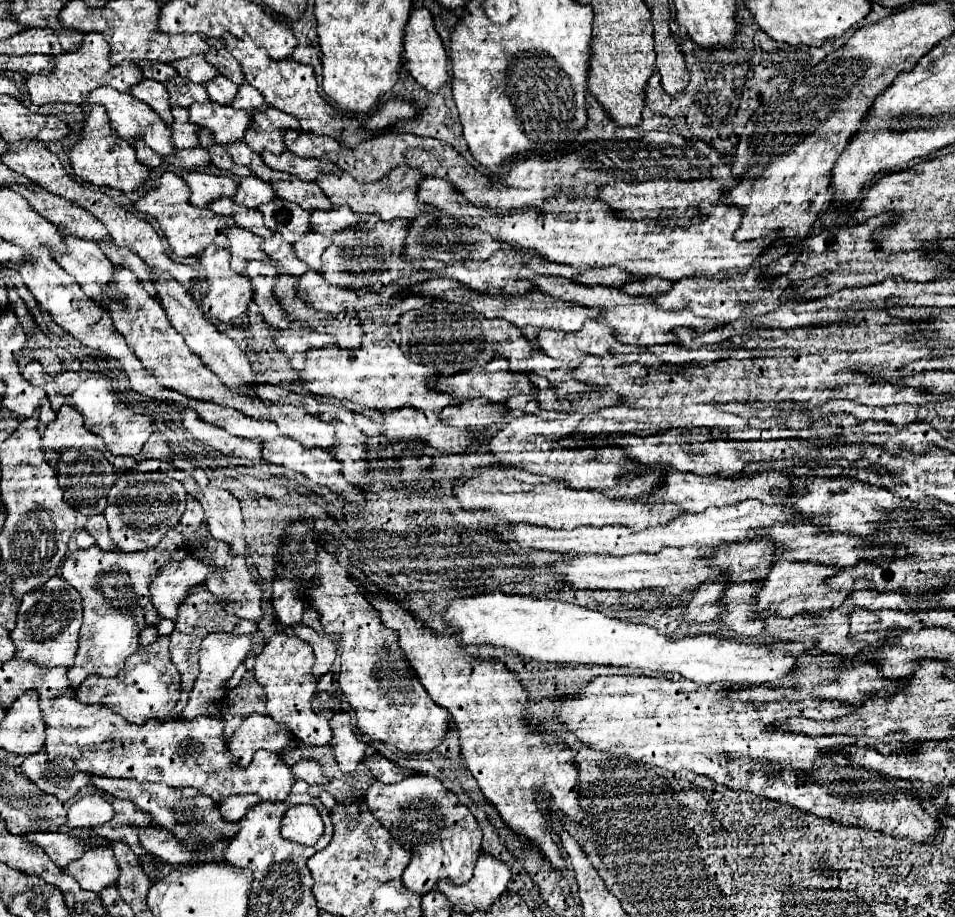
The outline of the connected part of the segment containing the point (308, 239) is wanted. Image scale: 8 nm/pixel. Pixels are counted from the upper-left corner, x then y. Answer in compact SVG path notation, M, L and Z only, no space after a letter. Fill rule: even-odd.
M308 231L308 233L302 233L302 237L292 247L294 247L294 253L298 255L298 259L302 259L310 269L320 271L322 269L320 255L324 253L324 249L328 245L330 245L330 237Z

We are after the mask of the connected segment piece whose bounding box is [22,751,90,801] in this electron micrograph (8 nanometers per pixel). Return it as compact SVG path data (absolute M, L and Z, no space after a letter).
M36 753L34 757L26 757L22 763L22 773L44 793L66 801L74 797L82 787L90 783L88 775L74 767L70 757L48 759L46 753Z

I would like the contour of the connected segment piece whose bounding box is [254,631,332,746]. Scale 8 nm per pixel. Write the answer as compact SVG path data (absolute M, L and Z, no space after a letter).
M276 631L264 651L258 655L254 665L254 677L264 687L268 703L266 709L272 711L272 717L280 723L286 723L294 737L306 745L323 746L330 743L332 729L328 721L312 711L312 695L316 691L316 677L310 677L314 665L314 651L298 637L290 637L284 631Z

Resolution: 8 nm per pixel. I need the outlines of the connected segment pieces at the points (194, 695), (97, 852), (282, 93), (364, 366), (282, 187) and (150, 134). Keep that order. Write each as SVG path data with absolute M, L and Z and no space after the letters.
M216 633L216 635L208 635L199 650L199 666L200 673L192 691L190 691L190 699L188 705L184 707L184 711L180 713L182 721L192 721L198 715L214 715L220 711L220 701L226 695L226 681L232 677L234 669L238 663L244 661L244 657L248 655L248 651L252 647L256 647L262 641L262 633L254 633L254 635L224 635L224 633Z
M94 845L84 851L84 855L76 861L70 861L62 871L74 877L82 889L92 891L96 897L110 885L114 885L120 877L118 863L110 845Z
M226 33L222 37L226 49L236 57L236 61L242 67L244 79L246 83L250 83L254 89L258 89L262 93L262 97L266 99L268 105L282 109L284 113L290 113L298 119L300 129L302 131L312 131L318 135L330 135L330 137L338 137L342 129L354 125L354 121L350 117L344 117L340 113L336 113L320 95L318 95L318 83L316 83L316 75L314 69L310 65L302 65L294 59L270 59L268 53L258 47L250 37L238 39L232 37L230 33Z
M382 325L374 333L364 335L362 347L358 349L308 349L306 351L306 379L300 385L316 395L330 399L348 399L368 409L396 409L396 407L414 407L422 409L428 419L436 419L446 405L462 403L456 397L436 393L426 383L436 379L436 369L426 369L424 365L412 363L406 359L400 349L400 331L396 325Z
M292 177L290 181L272 181L270 185L272 185L276 197L282 197L290 203L296 203L306 211L332 209L334 207L328 201L328 197L322 193L322 189L312 181L302 181L302 179Z
M98 87L94 89L88 97L86 97L86 103L82 103L82 109L90 107L90 105L102 105L106 107L106 113L108 113L108 119L110 119L110 127L122 137L122 139L146 139L148 147L154 149L156 153L160 155L168 155L168 153L174 153L174 147L170 145L170 129L168 125L142 101L138 101L134 95L130 93L120 93L112 87Z

